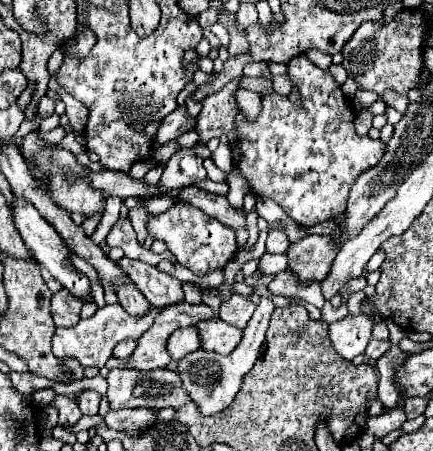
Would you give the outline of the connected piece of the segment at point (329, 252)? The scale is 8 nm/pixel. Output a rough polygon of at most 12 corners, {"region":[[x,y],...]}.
{"region":[[306,236],[288,248],[290,270],[304,284],[322,282],[338,254],[328,236]]}

